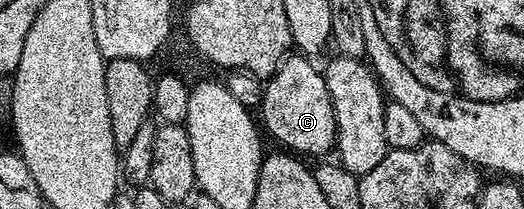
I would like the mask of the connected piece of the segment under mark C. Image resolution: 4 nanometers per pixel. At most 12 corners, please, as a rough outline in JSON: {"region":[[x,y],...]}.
{"region":[[285,56],[263,85],[263,131],[304,158],[336,147],[323,71]]}

